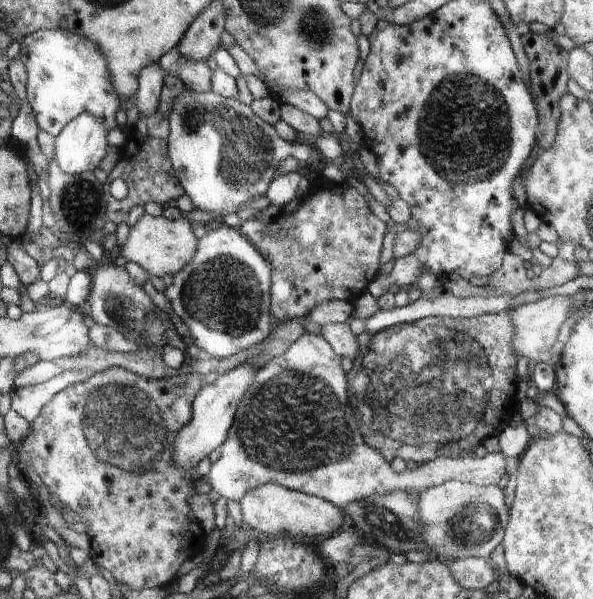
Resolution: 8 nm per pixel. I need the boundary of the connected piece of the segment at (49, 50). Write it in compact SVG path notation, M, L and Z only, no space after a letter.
M45 29L20 38L18 58L25 65L27 83L25 95L35 117L35 123L56 137L73 119L91 113L101 119L105 127L115 129L115 113L119 97L111 81L111 71L103 51L77 31Z

